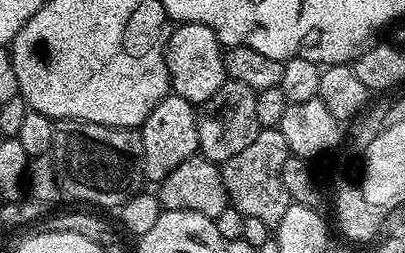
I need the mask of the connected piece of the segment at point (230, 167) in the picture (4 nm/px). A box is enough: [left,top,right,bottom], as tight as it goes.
[222,128,293,228]

